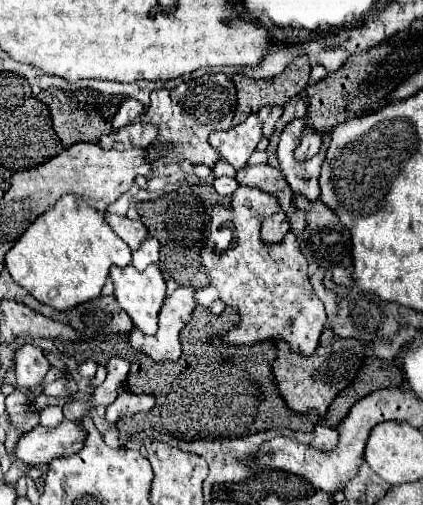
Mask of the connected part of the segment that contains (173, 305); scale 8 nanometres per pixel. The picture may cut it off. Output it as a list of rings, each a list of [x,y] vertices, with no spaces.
[[[181,285],[165,301],[159,317],[159,331],[155,335],[145,335],[133,329],[129,341],[135,349],[145,351],[155,361],[175,361],[181,357],[179,331],[191,319],[191,315],[201,309],[195,303],[195,287]]]

